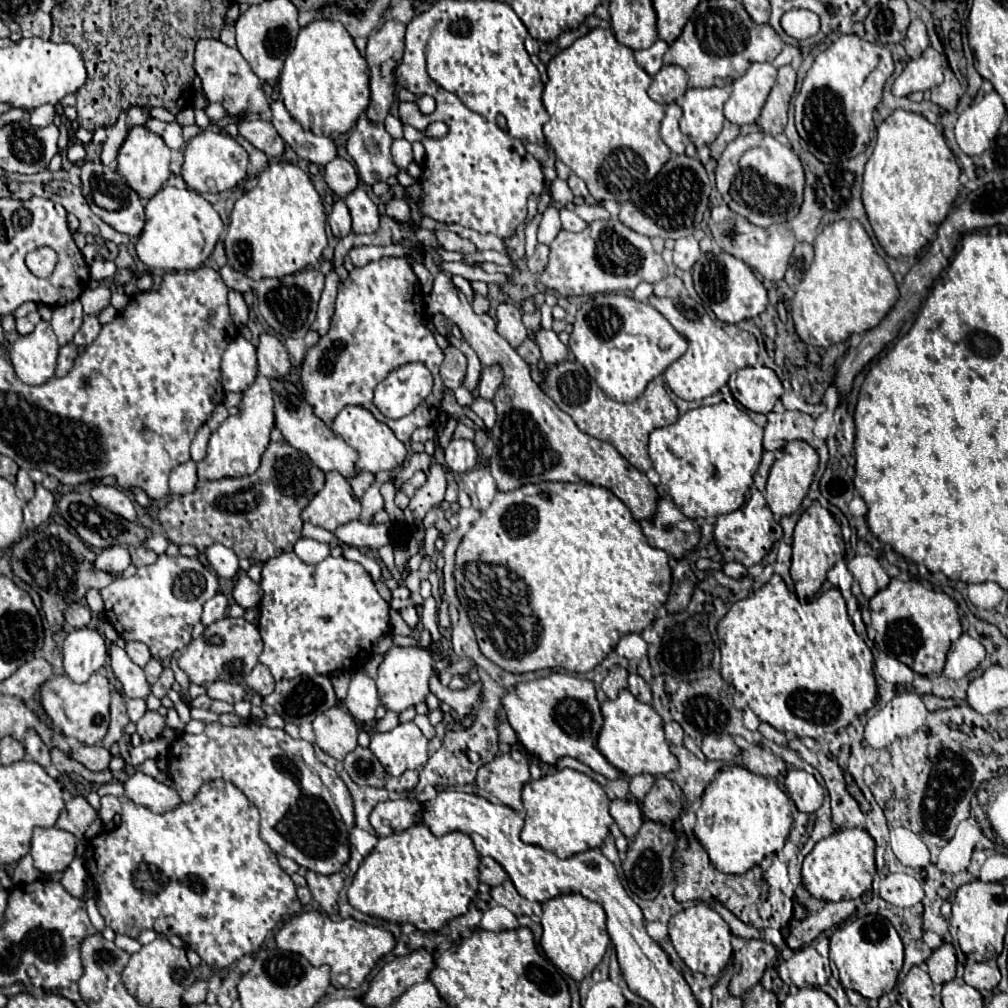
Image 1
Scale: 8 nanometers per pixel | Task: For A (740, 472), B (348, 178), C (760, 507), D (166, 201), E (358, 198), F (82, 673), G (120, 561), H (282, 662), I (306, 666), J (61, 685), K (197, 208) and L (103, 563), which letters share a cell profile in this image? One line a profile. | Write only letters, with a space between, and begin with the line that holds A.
A
B
C
D K
E
F
G L
H I
J

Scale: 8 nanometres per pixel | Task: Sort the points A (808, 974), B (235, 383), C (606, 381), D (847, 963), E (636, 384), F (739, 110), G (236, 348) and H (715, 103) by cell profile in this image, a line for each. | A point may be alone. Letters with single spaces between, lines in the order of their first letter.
A
B G
C E
D
F
H

